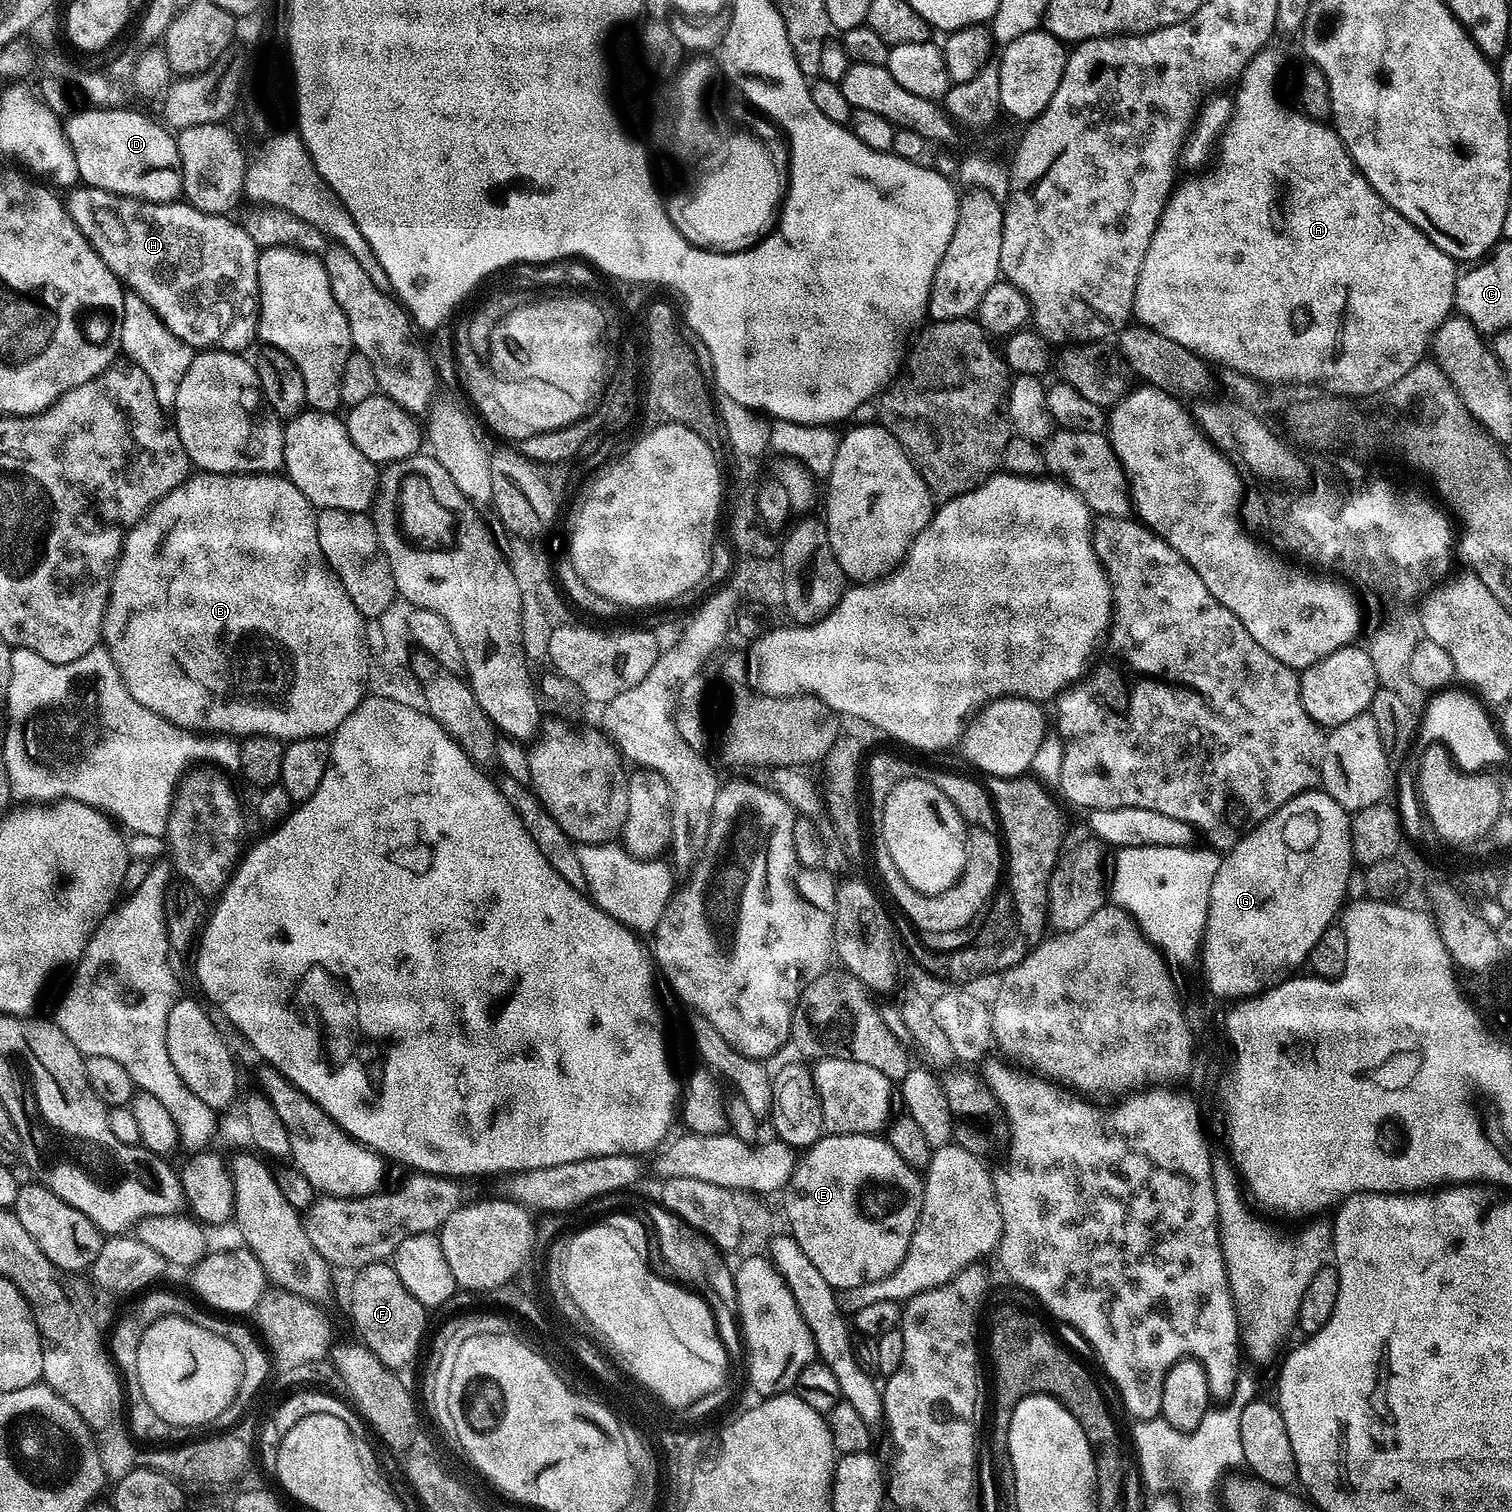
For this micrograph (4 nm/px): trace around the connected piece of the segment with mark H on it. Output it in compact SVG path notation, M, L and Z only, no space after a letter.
M76 186L67 193L66 207L68 217L82 230L86 242L110 266L112 273L119 278L121 284L129 293L136 293L141 296L150 310L169 328L182 342L186 343L193 350L213 350L220 349L224 352L243 353L244 347L258 336L258 309L260 307L260 287L258 286L258 258L261 249L257 248L254 238L250 238L247 227L243 223L235 224L228 220L227 215L211 216L202 210L198 210L194 205L187 202L169 202L159 204L153 200L140 200L137 196L120 196L117 192L107 192L101 188L89 188L87 186Z

